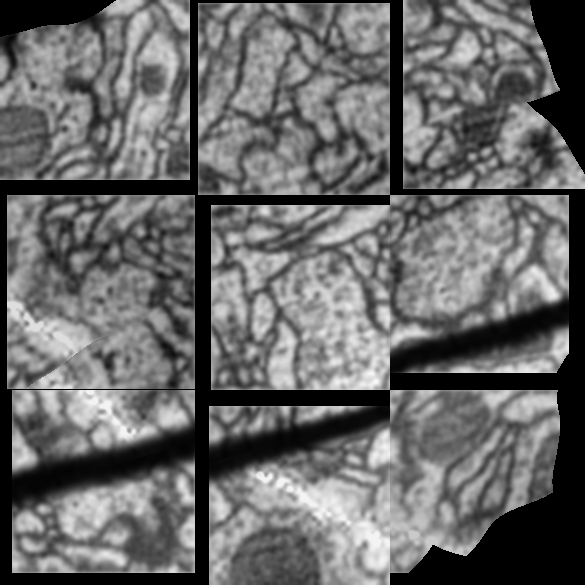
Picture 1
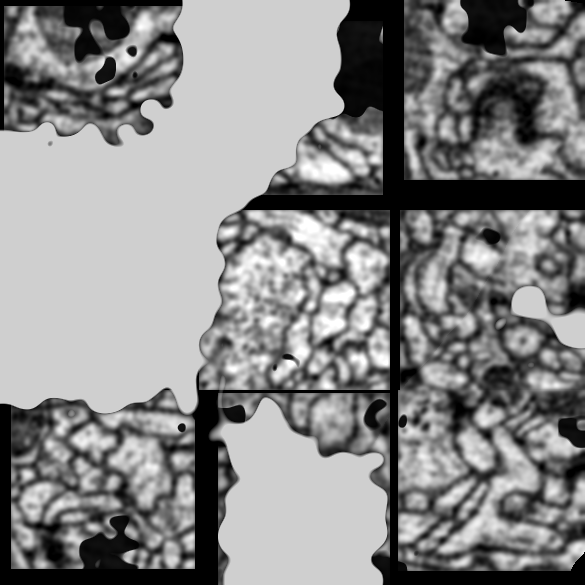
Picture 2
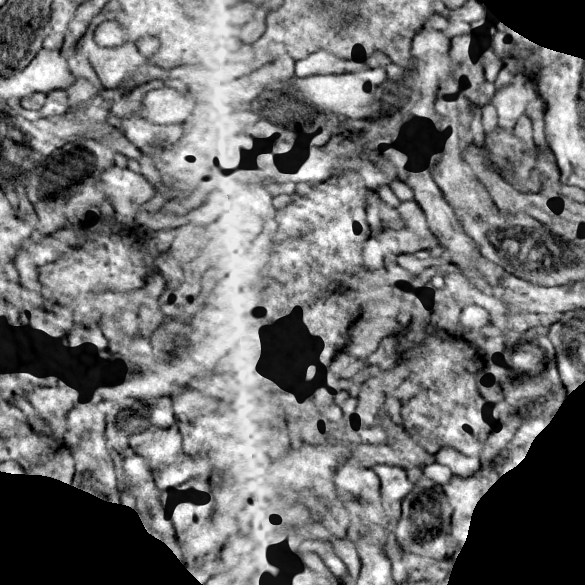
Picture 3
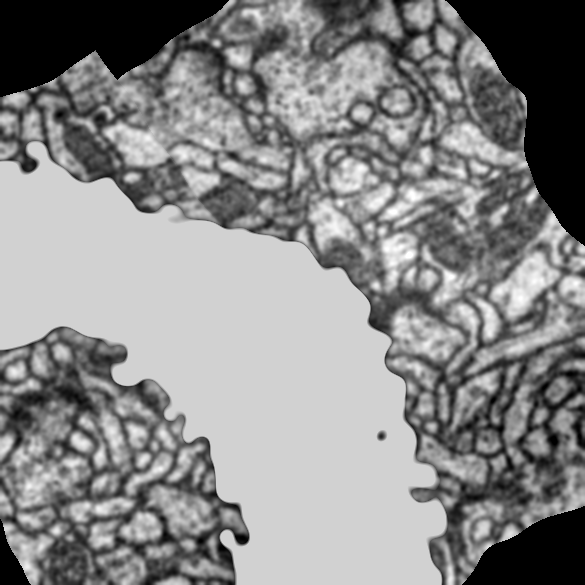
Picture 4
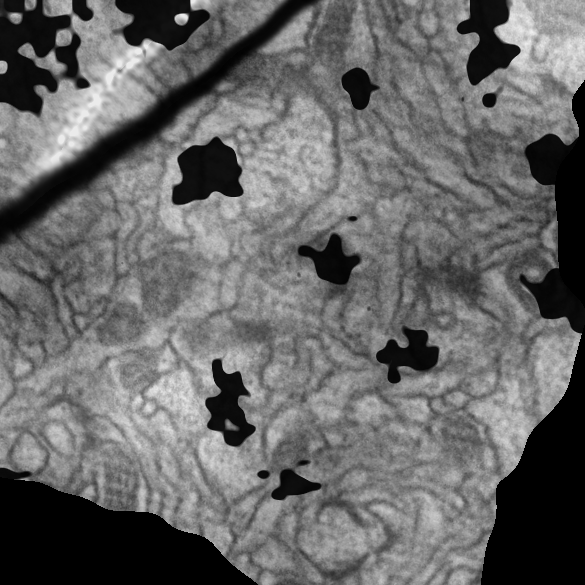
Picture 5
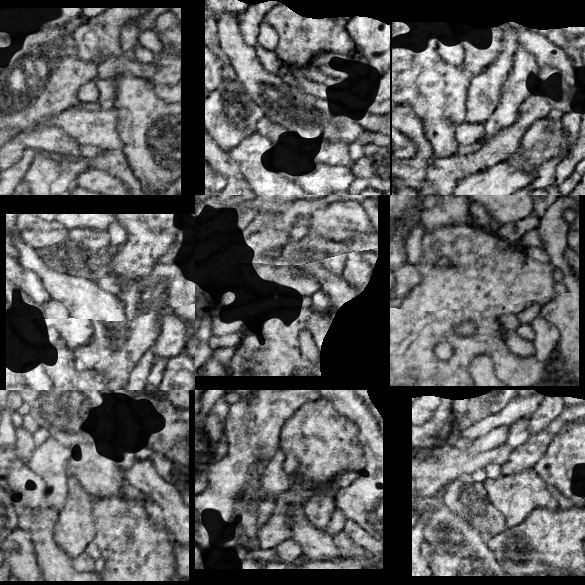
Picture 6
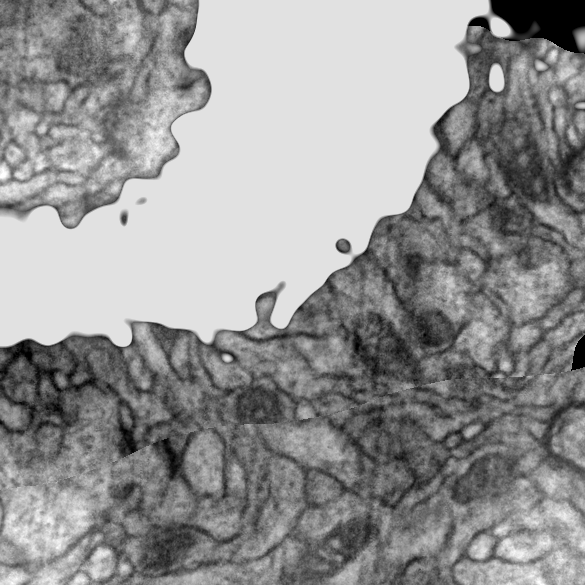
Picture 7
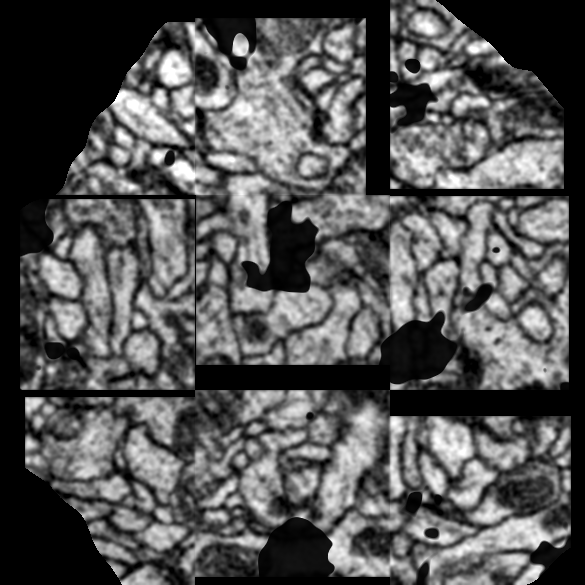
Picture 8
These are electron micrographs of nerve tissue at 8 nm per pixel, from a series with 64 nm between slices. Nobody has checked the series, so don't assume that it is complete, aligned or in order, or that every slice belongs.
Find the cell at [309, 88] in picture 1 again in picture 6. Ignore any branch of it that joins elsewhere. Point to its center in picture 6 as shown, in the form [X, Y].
[229, 115]

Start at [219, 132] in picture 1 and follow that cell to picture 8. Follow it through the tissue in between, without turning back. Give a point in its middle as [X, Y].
[158, 467]

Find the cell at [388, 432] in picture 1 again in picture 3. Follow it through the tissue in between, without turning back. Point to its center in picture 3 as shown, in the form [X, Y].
[441, 217]

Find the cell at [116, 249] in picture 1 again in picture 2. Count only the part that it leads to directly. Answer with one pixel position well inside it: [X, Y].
[418, 499]

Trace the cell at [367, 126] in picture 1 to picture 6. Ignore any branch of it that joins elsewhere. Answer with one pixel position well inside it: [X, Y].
[253, 154]

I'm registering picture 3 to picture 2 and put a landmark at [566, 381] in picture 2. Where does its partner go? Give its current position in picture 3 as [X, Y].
[26, 119]

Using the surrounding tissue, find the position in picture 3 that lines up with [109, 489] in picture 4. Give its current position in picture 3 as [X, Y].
[384, 436]

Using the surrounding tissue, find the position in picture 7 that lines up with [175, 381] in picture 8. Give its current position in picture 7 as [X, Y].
[413, 279]

